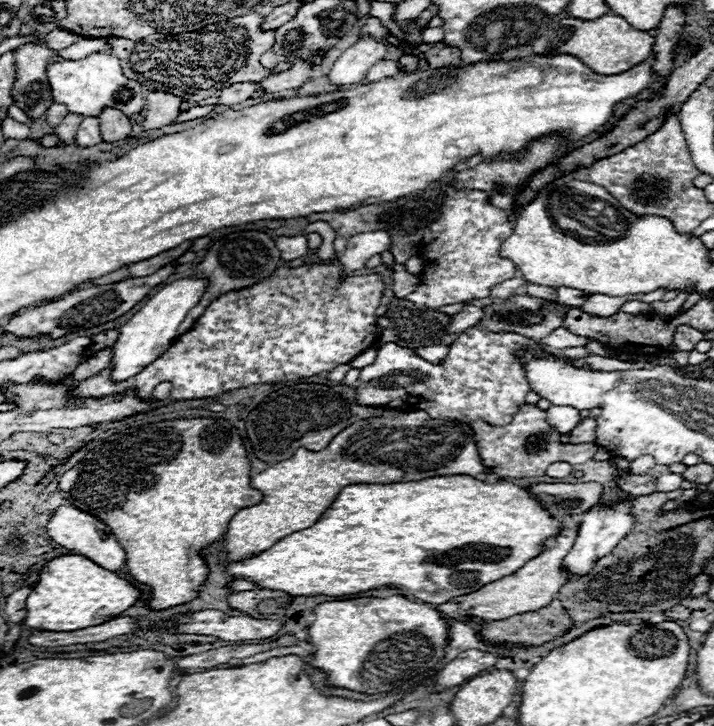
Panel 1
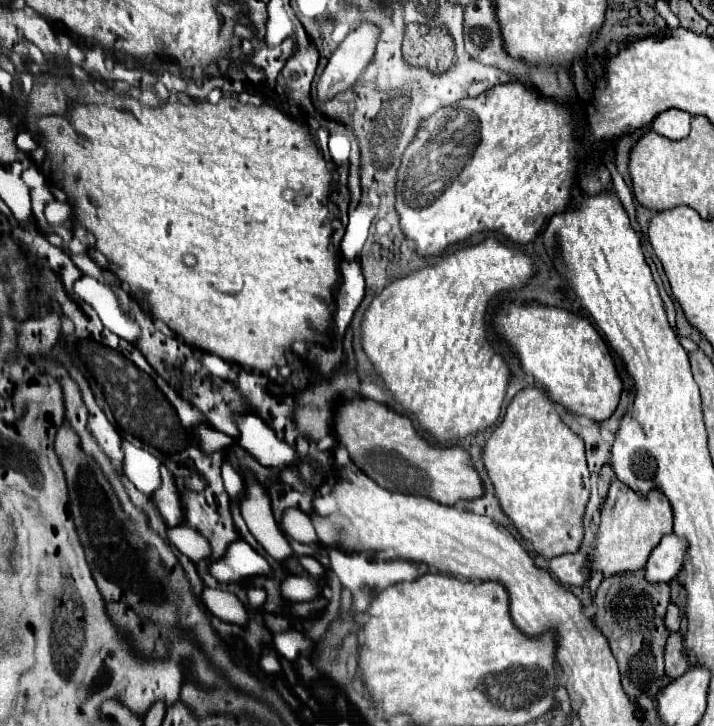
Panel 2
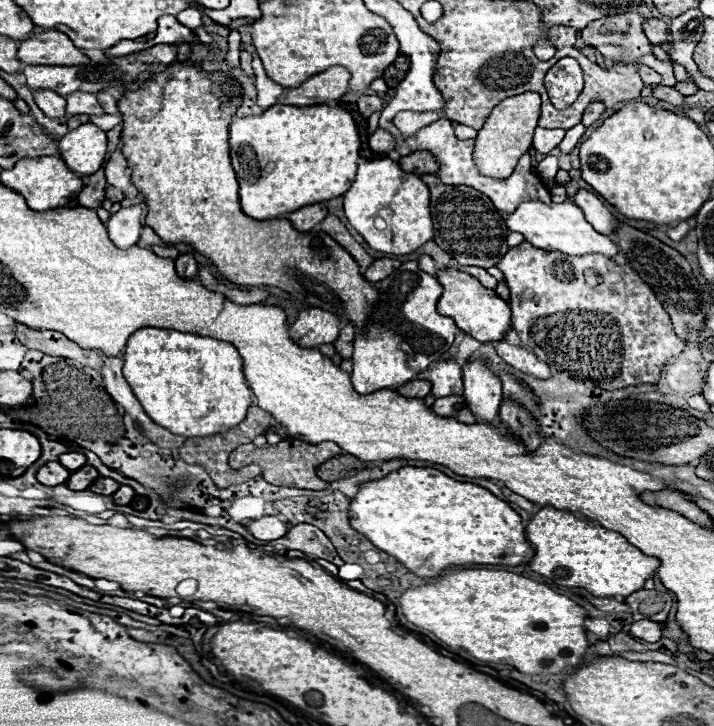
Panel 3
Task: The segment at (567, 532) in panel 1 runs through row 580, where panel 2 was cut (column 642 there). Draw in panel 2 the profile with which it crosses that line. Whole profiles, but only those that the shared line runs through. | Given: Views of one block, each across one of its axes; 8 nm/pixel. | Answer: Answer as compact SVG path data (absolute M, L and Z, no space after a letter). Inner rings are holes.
M612 482L608 500L602 508L602 520L596 534L596 544L590 550L590 572L602 570L604 576L618 572L640 570L654 546L664 534L672 532L672 508L668 498L660 490L650 490L646 496L636 494L622 482Z

